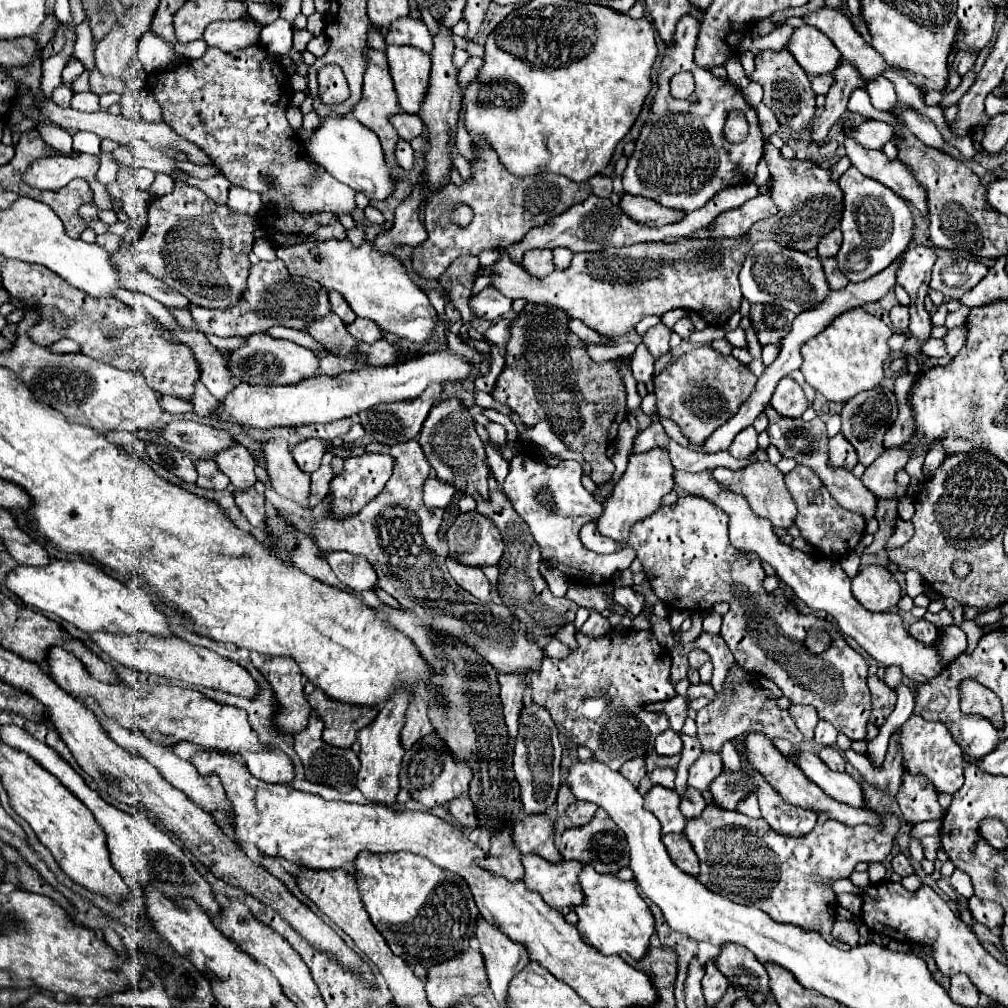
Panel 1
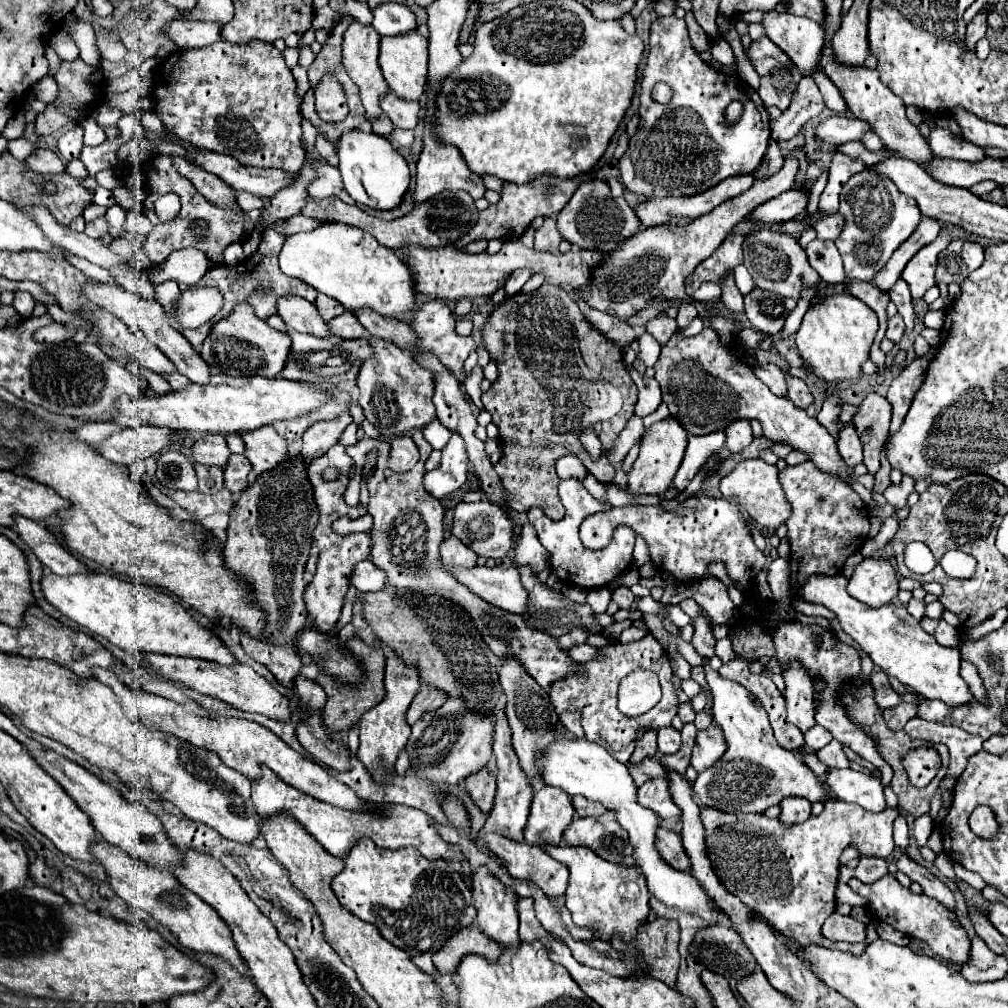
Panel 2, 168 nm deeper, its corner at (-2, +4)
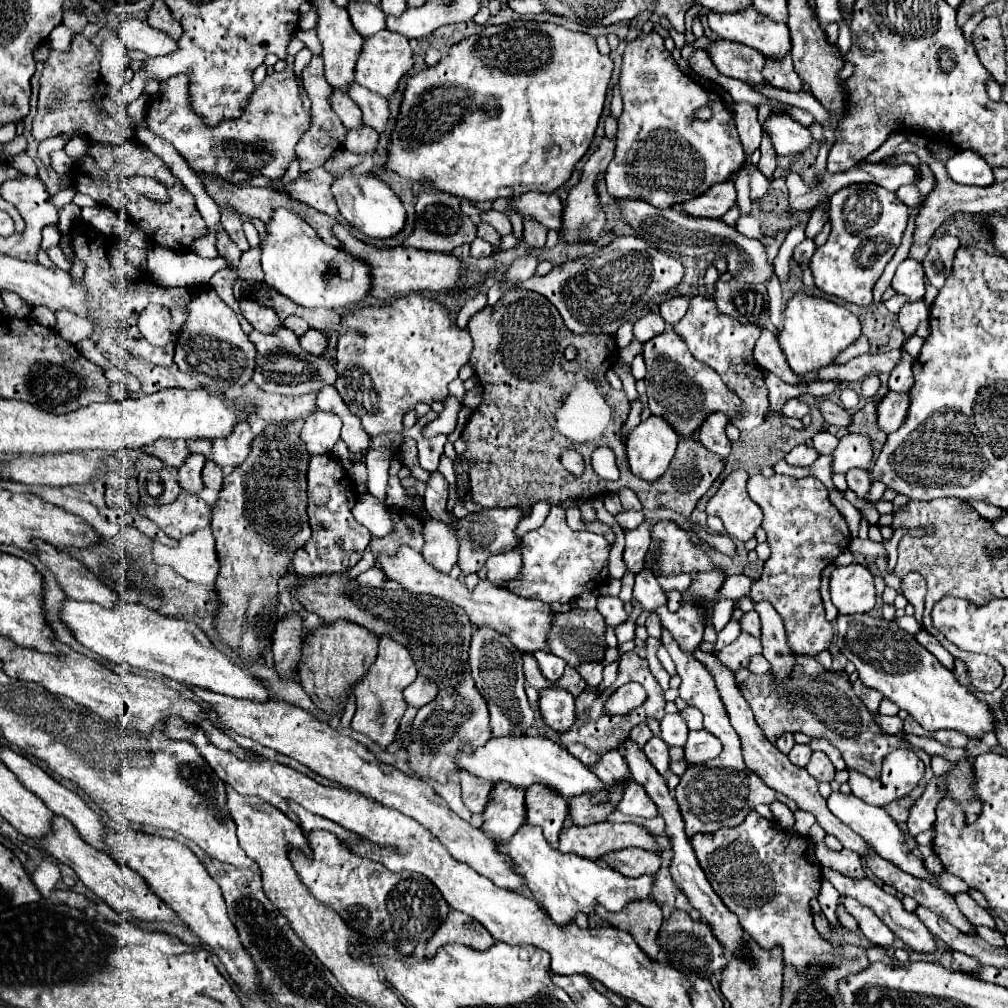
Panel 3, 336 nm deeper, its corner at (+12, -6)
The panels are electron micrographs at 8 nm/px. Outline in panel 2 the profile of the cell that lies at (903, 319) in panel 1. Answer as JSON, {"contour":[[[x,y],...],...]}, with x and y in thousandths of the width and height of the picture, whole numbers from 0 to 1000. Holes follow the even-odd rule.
{"contour":[[[889,311],[889,313],[887,313],[887,314],[883,314],[883,318],[881,318],[879,334],[881,334],[883,338],[891,340],[891,338],[895,336],[895,332],[897,332],[897,318],[895,318],[895,313],[893,313],[893,311]]]}

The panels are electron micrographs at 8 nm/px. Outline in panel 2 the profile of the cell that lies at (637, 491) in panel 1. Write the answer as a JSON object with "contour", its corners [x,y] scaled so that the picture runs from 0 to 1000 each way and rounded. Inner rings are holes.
{"contour":[[[663,414],[659,418],[653,418],[645,424],[645,428],[639,430],[637,441],[635,441],[635,451],[629,457],[627,465],[621,469],[623,471],[623,481],[621,487],[629,493],[635,491],[657,491],[665,485],[669,469],[673,467],[673,461],[677,459],[679,445],[681,445],[681,428],[669,414]]]}

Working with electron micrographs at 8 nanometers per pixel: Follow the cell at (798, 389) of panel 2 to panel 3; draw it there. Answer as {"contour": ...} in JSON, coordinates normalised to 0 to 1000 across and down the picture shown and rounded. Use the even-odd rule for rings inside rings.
{"contour":[[[784,396],[778,404],[776,404],[776,410],[780,414],[790,414],[790,416],[796,416],[798,412],[804,410],[804,402],[794,398],[794,396]]]}

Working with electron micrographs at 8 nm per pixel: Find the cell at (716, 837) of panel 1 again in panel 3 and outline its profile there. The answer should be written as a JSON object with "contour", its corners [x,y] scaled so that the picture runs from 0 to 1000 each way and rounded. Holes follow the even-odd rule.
{"contour":[[[746,805],[746,809],[738,813],[738,816],[730,820],[718,820],[706,828],[688,828],[685,836],[710,888],[734,912],[738,926],[742,926],[742,930],[748,932],[756,941],[766,941],[774,938],[778,943],[778,955],[786,957],[798,971],[804,971],[810,965],[813,967],[815,965],[815,961],[812,959],[813,955],[825,953],[827,949],[835,947],[835,941],[827,936],[819,936],[812,928],[810,920],[806,918],[802,894],[812,888],[815,866],[813,866],[813,856],[810,848],[808,848],[808,856],[802,852],[802,832],[800,830],[790,830],[780,824],[770,826],[764,820],[762,813]]]}

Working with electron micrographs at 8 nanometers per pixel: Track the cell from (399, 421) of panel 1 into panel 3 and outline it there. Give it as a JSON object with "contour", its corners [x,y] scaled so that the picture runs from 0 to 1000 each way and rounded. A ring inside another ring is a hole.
{"contour":[[[415,291],[399,293],[389,301],[359,305],[353,309],[345,309],[339,313],[341,324],[335,330],[335,344],[333,344],[333,380],[337,394],[359,416],[361,426],[367,432],[375,432],[381,428],[397,430],[399,414],[403,408],[411,406],[415,400],[431,400],[438,398],[444,392],[444,380],[454,374],[454,368],[460,360],[464,360],[468,348],[468,336],[462,328],[454,326],[440,303],[433,297],[419,295]]]}

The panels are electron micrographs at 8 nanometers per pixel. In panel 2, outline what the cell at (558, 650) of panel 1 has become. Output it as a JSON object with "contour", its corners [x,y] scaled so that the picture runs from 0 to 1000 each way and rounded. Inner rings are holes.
{"contour":[[[575,640],[575,642],[569,642],[563,646],[565,652],[571,656],[571,658],[579,658],[579,656],[585,656],[587,652],[591,652],[591,642],[585,642],[585,640]]]}

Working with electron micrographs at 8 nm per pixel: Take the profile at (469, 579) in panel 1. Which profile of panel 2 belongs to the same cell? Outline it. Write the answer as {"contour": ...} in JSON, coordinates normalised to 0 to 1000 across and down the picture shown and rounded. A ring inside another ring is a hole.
{"contour":[[[452,533],[440,535],[440,539],[437,541],[437,551],[438,551],[438,559],[446,561],[446,563],[470,563],[472,555],[474,555],[472,549],[468,545],[464,545]]]}

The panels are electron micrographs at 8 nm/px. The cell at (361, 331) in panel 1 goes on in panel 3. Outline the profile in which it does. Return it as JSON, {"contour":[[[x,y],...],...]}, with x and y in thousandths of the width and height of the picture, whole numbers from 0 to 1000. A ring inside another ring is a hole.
{"contour":[[[308,326],[298,334],[298,344],[308,352],[319,352],[319,348],[323,346],[323,336],[321,332],[317,332],[317,328]]]}

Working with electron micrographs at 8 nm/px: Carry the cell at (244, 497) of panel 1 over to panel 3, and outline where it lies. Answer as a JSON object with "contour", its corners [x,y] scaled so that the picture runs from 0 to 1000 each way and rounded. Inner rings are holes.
{"contour":[[[208,455],[204,457],[202,465],[200,465],[200,475],[202,475],[202,481],[204,483],[210,483],[214,487],[220,485],[220,473],[222,473],[222,467],[220,463],[216,463],[214,459],[210,459]]]}

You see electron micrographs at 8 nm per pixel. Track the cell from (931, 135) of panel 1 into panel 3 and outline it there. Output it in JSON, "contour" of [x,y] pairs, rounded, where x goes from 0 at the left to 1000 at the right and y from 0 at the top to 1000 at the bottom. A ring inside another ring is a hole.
{"contour":[[[950,150],[946,156],[938,160],[938,168],[948,182],[956,184],[980,186],[988,180],[984,166],[966,150]]]}

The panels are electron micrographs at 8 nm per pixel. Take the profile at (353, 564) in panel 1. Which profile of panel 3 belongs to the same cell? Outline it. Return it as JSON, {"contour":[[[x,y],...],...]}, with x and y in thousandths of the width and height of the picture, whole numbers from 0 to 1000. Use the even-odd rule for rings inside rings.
{"contour":[[[369,563],[369,564],[355,570],[355,578],[365,580],[365,582],[379,582],[381,580],[381,570],[373,563]]]}

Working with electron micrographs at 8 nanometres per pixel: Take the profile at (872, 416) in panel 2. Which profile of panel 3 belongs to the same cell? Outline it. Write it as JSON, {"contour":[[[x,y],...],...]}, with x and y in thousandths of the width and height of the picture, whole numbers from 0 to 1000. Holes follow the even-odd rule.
{"contour":[[[845,465],[845,467],[839,467],[839,479],[841,479],[841,485],[845,485],[853,495],[857,495],[865,477],[863,477],[861,467]]]}

